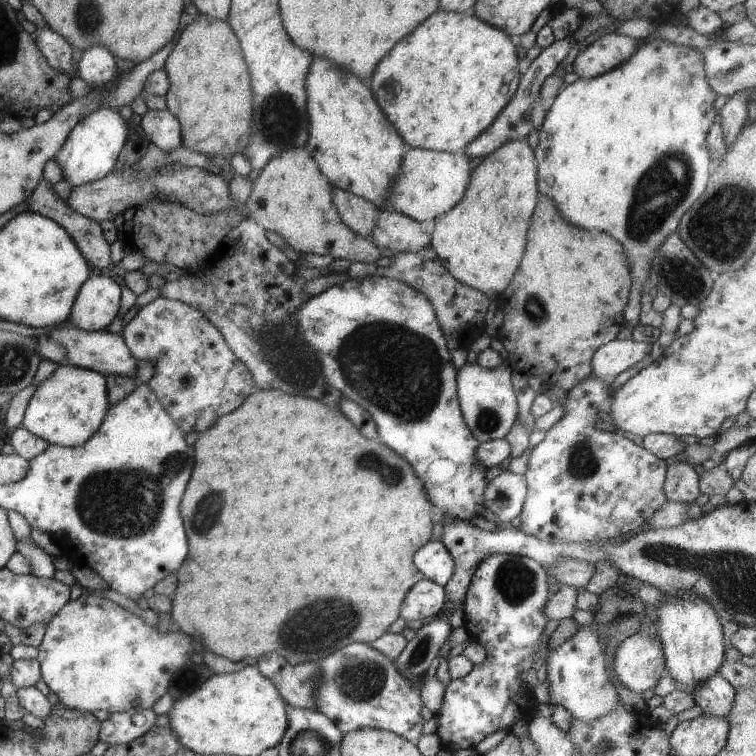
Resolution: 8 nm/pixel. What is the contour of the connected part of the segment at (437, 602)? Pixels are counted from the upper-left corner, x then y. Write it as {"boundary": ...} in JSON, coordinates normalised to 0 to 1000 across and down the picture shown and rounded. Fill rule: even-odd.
{"boundary":[[[560,765],[546,772],[536,786],[529,799],[529,815],[536,821],[554,824],[560,817],[586,812],[590,799],[587,778]]]}

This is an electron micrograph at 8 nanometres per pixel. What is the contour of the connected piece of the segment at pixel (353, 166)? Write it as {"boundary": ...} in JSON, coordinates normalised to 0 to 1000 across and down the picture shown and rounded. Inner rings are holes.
{"boundary":[[[414,77],[409,85],[409,95],[403,101],[403,127],[409,175],[402,193],[413,205],[422,225],[443,250],[463,254],[487,265],[501,278],[509,278],[508,257],[526,231],[526,217],[540,196],[532,189],[521,167],[496,138],[491,119],[485,119],[485,111],[480,111],[467,98],[448,93],[430,77]]]}

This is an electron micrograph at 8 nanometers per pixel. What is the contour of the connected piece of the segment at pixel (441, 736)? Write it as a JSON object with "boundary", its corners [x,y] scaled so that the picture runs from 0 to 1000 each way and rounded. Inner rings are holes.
{"boundary":[[[649,731],[636,739],[628,751],[626,762],[620,769],[614,795],[611,796],[612,829],[620,845],[634,851],[643,862],[642,870],[608,898],[597,898],[589,905],[583,931],[575,948],[575,971],[579,976],[581,988],[598,995],[607,991],[626,989],[647,971],[660,963],[673,963],[696,942],[701,951],[705,944],[700,938],[701,931],[708,927],[702,910],[696,907],[687,896],[687,886],[702,884],[702,860],[708,849],[713,847],[716,832],[724,823],[720,813],[720,802],[724,796],[724,759],[718,749],[706,741],[690,735],[676,735],[671,731]]]}

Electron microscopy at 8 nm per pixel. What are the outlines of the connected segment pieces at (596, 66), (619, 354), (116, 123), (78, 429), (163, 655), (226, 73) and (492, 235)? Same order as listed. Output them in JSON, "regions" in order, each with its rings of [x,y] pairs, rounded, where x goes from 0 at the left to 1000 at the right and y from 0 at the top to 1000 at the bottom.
{"regions":[[[[813,42],[799,45],[762,71],[754,91],[766,102],[794,99],[829,79],[845,60],[864,50],[865,45],[853,53],[837,52]]],[[[811,448],[795,456],[784,467],[782,489],[791,499],[811,501],[823,489],[837,484],[860,464],[860,455],[831,450]]],[[[131,142],[102,163],[90,176],[83,190],[69,206],[71,216],[82,225],[82,238],[94,249],[136,235],[151,222],[152,212],[168,183],[168,148],[165,146]]],[[[78,483],[62,501],[56,503],[54,508],[48,511],[48,517],[34,534],[25,563],[40,569],[46,577],[57,579],[63,587],[98,591],[110,587],[132,565],[144,536],[140,503],[135,495],[110,485]]],[[[110,783],[99,794],[82,799],[61,825],[48,872],[53,878],[53,906],[74,918],[83,934],[108,943],[140,938],[147,944],[184,934],[200,937],[220,915],[222,899],[231,885],[251,873],[253,862],[261,862],[254,847],[238,833],[213,839],[206,829],[190,824],[181,813],[149,795]]],[[[263,17],[242,37],[237,53],[222,70],[216,91],[221,97],[222,118],[217,124],[220,144],[239,165],[241,193],[258,198],[276,209],[303,212],[308,204],[324,206],[331,184],[332,114],[317,56],[298,28],[279,25]]],[[[694,184],[668,187],[653,196],[622,228],[612,259],[591,280],[574,288],[573,306],[567,325],[575,332],[586,354],[599,364],[602,370],[623,381],[635,384],[651,398],[673,376],[694,328],[694,304],[710,267],[709,214],[705,198]]]]}

